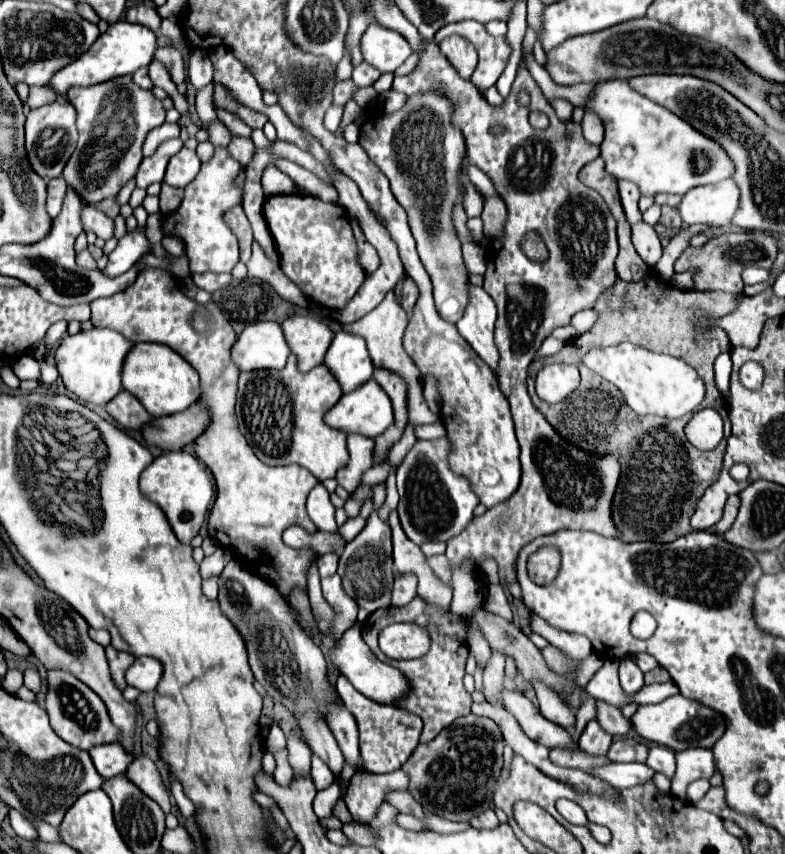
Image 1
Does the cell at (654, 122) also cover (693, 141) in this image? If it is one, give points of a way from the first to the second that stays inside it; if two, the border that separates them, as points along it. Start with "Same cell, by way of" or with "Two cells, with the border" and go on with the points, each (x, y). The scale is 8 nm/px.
Same cell, by way of (657, 130), (680, 130)

